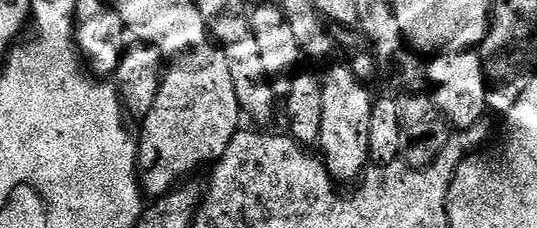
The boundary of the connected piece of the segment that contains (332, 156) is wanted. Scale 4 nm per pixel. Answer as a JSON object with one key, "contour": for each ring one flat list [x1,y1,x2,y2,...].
{"contour":[[340,61,337,67,331,67,322,75,322,127,318,151,337,184,355,184,369,166,370,113,374,95,349,69,347,62]]}

